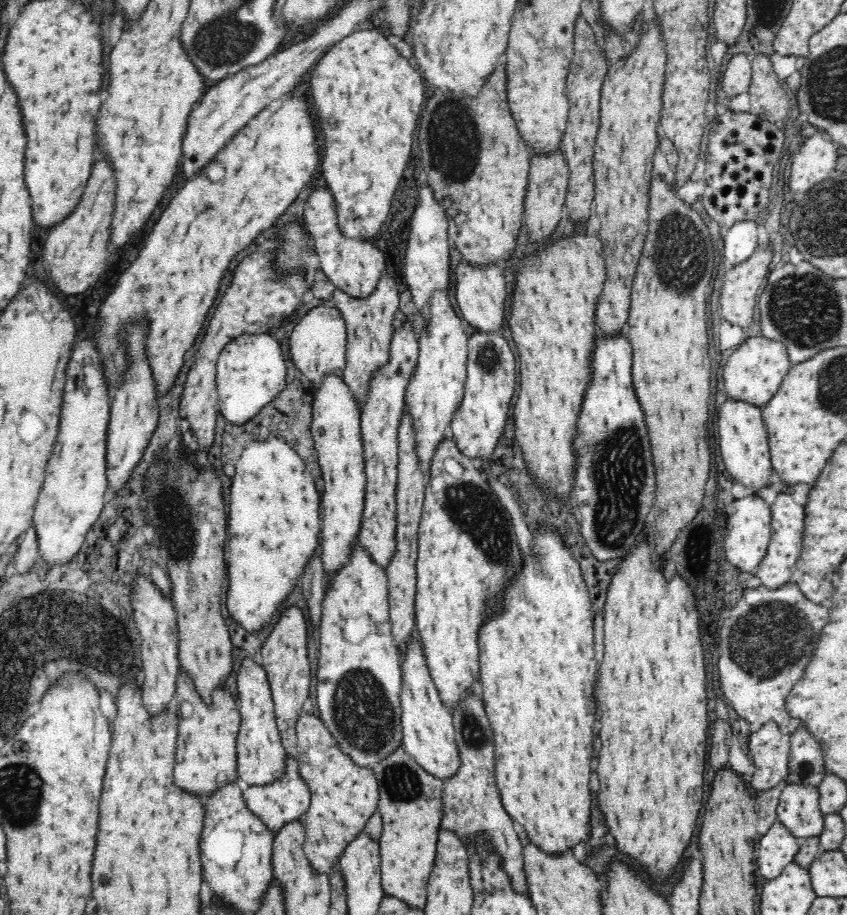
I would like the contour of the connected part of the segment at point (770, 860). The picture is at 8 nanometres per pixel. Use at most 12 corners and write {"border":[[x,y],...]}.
{"border":[[777,820],[756,848],[757,871],[776,878],[795,862],[797,838]]}

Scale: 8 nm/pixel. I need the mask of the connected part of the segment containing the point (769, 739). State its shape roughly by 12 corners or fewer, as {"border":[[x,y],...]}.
{"border":[[770,720],[747,730],[751,790],[787,776],[790,736]]}

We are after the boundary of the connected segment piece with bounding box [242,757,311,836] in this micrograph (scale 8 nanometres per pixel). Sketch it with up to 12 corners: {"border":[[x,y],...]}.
{"border":[[287,758],[272,784],[243,786],[248,811],[274,836],[302,820],[310,791]]}

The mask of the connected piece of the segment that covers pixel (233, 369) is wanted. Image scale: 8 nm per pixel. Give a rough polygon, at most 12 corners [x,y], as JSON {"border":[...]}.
{"border":[[271,333],[231,340],[217,360],[218,410],[243,425],[282,392]]}

